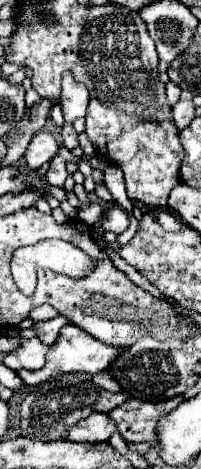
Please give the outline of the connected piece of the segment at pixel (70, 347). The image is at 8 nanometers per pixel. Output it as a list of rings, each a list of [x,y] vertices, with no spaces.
[[[67,323],[57,339],[57,343],[51,345],[51,351],[49,351],[49,359],[45,363],[43,369],[37,369],[37,371],[17,371],[19,377],[23,379],[25,385],[29,387],[37,387],[39,383],[47,381],[47,379],[53,379],[53,377],[59,377],[59,375],[67,375],[67,373],[101,373],[123,349],[121,347],[113,347],[113,345],[105,345],[101,343],[99,339],[95,339],[93,335],[89,335],[87,331],[83,331],[81,327],[73,325],[73,323]]]

